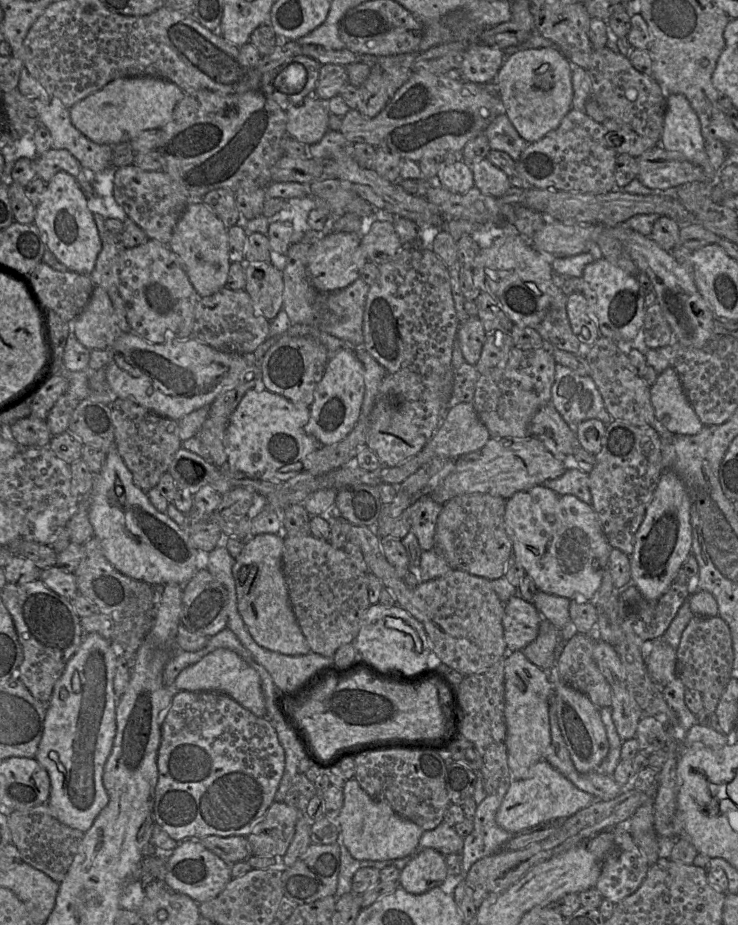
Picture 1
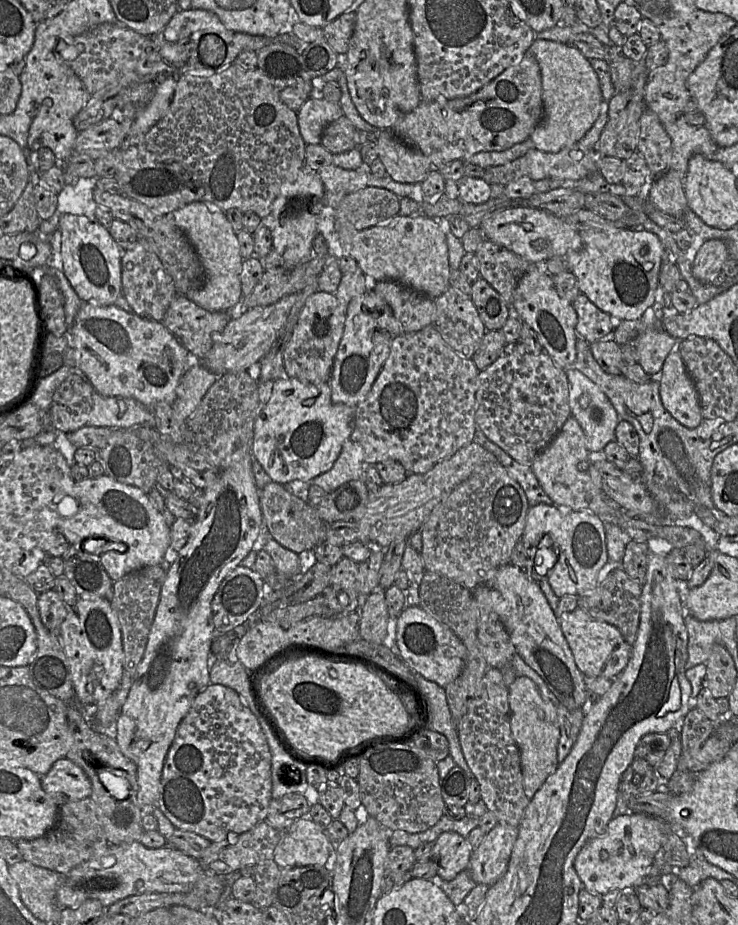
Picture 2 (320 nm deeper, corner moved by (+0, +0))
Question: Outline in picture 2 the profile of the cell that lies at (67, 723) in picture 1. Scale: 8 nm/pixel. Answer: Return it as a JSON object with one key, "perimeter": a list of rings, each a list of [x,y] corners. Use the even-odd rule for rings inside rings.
{"perimeter":[[[107,597],[78,598],[73,606],[68,607],[60,629],[60,640],[70,667],[76,701],[81,706],[105,701],[119,687],[124,673],[121,628],[110,600]]]}

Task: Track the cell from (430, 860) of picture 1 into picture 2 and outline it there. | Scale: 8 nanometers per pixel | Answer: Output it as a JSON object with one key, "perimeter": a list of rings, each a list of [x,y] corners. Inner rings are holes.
{"perimeter":[[[454,831],[443,832],[434,841],[432,860],[437,864],[437,875],[445,881],[453,880],[468,869],[473,849],[466,837]]]}

